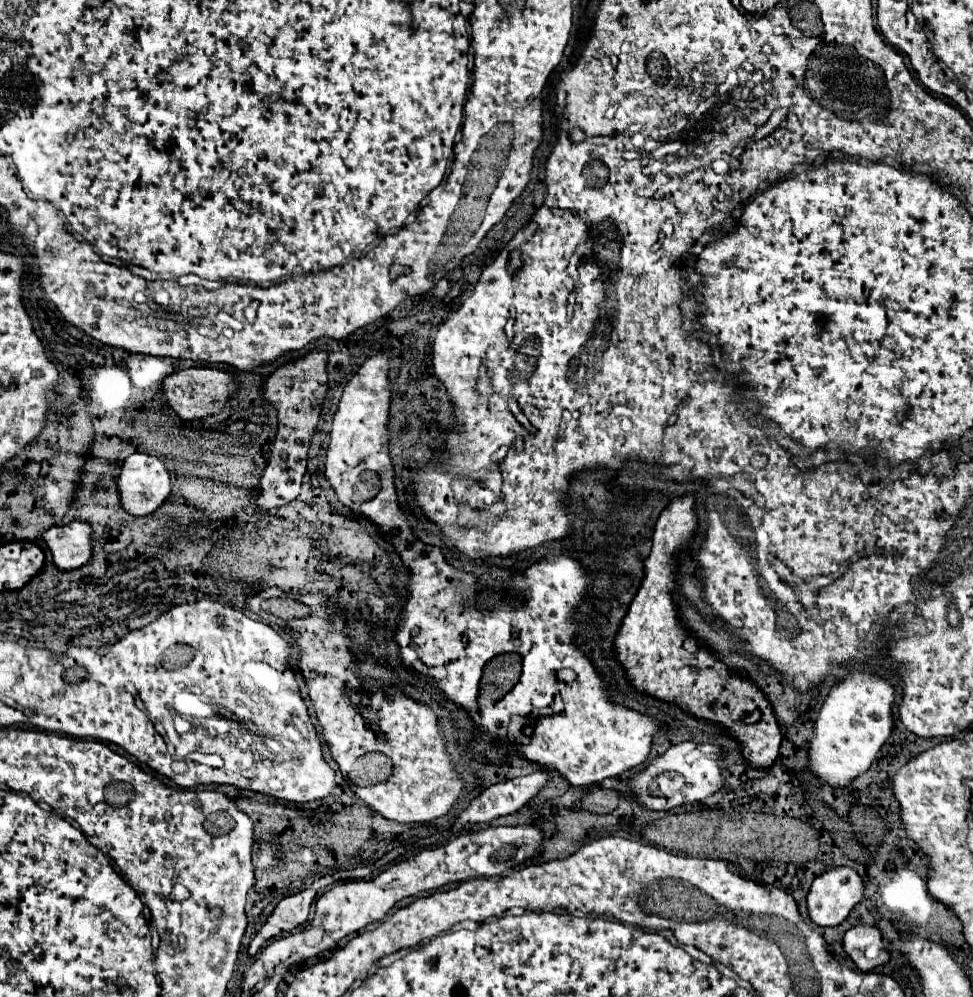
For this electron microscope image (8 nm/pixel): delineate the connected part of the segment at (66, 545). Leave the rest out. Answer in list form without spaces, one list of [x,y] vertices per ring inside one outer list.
[[[70,522],[66,526],[48,528],[42,538],[52,552],[52,562],[58,570],[76,570],[84,566],[90,556],[90,534],[92,528],[86,522]]]

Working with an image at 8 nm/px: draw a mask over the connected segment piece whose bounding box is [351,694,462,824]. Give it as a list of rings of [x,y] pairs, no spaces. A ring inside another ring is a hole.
[[[388,694],[384,704],[378,708],[372,724],[384,734],[384,740],[386,740],[384,744],[378,746],[378,752],[390,758],[394,770],[386,782],[380,782],[376,786],[352,785],[354,794],[362,798],[368,804],[368,808],[374,808],[376,814],[392,822],[414,824],[414,822],[430,822],[434,818],[444,816],[460,796],[462,780],[452,770],[450,762],[444,762],[444,764],[440,762],[436,766],[438,758],[444,760],[448,758],[448,754],[446,754],[446,746],[444,746],[434,710],[406,696]]]

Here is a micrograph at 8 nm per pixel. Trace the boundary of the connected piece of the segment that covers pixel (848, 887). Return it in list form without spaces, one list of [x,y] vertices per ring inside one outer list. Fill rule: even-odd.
[[[832,868],[812,882],[806,896],[808,916],[818,926],[838,926],[862,894],[864,882],[852,868]]]

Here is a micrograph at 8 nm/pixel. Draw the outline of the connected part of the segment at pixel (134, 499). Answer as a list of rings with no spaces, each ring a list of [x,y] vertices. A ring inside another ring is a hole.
[[[156,456],[126,458],[116,480],[122,508],[132,516],[152,514],[170,496],[170,474]],[[134,464],[142,468],[134,468]]]

